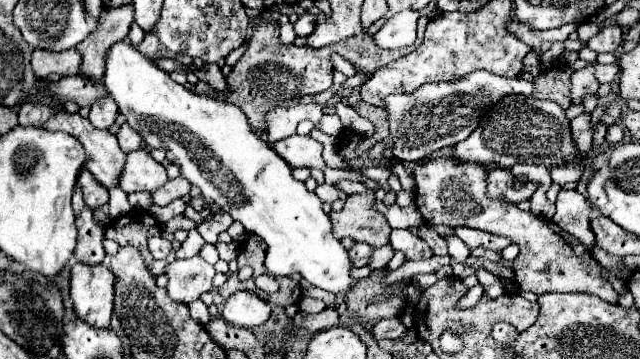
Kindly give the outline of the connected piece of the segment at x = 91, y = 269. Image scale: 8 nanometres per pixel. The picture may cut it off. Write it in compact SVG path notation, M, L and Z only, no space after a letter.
M72 265L70 295L74 311L92 327L108 327L114 309L116 277L106 265Z

